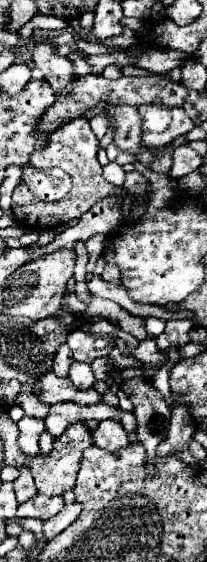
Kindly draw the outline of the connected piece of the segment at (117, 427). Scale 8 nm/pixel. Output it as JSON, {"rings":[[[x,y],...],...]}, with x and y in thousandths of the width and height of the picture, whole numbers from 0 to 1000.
{"rings":[[[498,747],[498,751],[478,751],[469,765],[449,765],[440,776],[449,776],[449,786],[478,797],[527,801],[527,804],[556,804],[556,801],[585,801],[585,797],[623,794],[623,786],[575,786],[575,776],[614,779],[614,769],[594,765],[585,751],[565,751],[565,747]]]}

